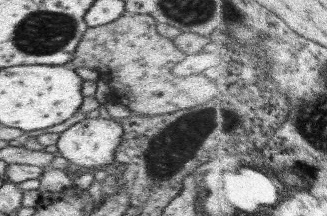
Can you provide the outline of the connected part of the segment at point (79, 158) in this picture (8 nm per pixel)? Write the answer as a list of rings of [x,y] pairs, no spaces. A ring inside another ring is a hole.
[[[84,118],[63,132],[59,133],[55,143],[58,155],[64,157],[71,165],[90,169],[103,169],[114,159],[114,152],[123,141],[122,128],[114,119]]]

